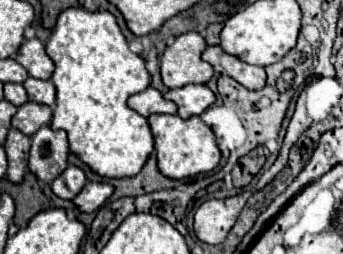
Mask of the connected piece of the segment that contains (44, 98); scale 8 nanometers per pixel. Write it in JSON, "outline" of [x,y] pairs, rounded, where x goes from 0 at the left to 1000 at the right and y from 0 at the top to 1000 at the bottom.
{"outline":[[[82,303],[82,311],[70,319],[70,350],[82,358],[87,398],[99,398],[99,406],[128,406],[128,413],[140,413],[140,421],[157,421],[157,406],[163,406],[163,343],[157,343],[152,319]]]}

